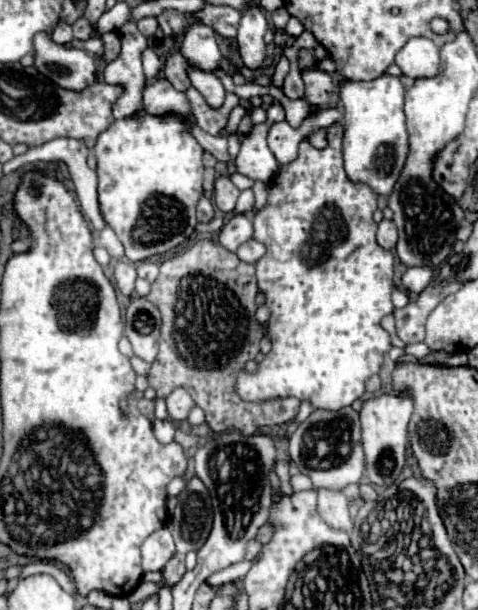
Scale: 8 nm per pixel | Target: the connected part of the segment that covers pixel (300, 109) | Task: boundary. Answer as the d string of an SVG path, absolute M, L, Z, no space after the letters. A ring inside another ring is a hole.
M280 91L280 99L278 99L278 101L280 101L282 107L286 109L286 121L288 121L292 127L298 127L298 125L304 121L306 111L310 111L310 105L308 105L304 99L292 101L292 99L288 99L282 91Z

